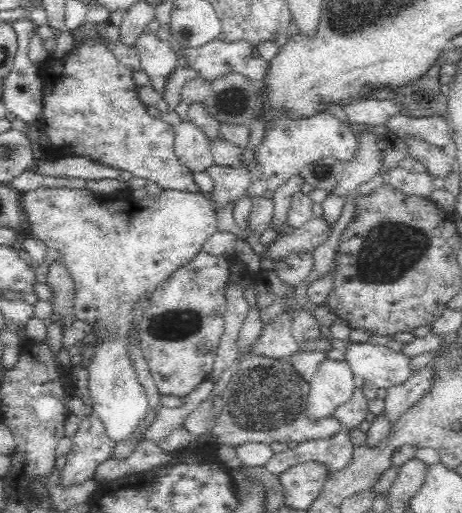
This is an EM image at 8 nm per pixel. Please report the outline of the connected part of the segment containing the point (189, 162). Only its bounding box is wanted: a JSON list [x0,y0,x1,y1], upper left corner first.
[174,120,214,172]

